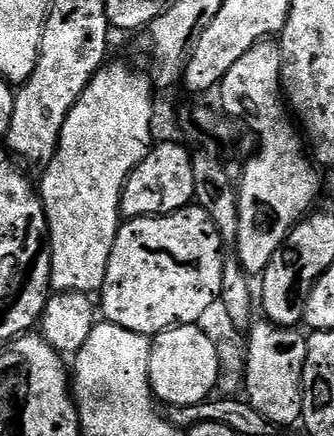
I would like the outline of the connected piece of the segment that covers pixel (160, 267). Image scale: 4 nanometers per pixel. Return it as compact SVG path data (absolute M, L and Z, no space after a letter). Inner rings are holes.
M197 205L186 206L184 210L178 210L172 214L164 214L158 218L132 218L124 221L119 227L115 243L113 244L113 252L109 256L109 268L105 272L105 280L101 297L103 297L103 306L101 302L101 314L106 321L117 324L121 328L129 328L129 332L137 332L138 334L146 334L154 336L160 334L163 330L168 330L174 326L193 326L196 325L211 310L211 305L220 301L223 293L223 259L225 257L225 247L223 238L219 234L218 228L213 224L213 220L209 220L209 212L205 212Z

